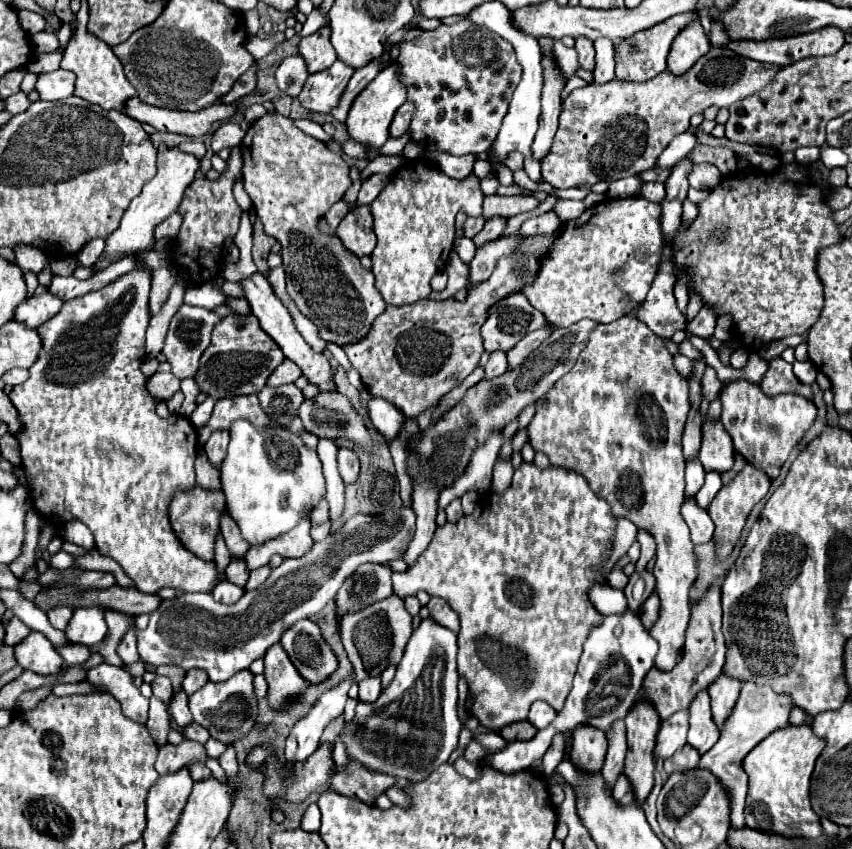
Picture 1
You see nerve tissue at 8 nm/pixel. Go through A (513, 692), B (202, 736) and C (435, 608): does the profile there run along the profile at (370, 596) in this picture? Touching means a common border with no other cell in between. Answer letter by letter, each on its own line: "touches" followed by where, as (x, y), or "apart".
A: touches (392, 582)
B: apart
C: apart

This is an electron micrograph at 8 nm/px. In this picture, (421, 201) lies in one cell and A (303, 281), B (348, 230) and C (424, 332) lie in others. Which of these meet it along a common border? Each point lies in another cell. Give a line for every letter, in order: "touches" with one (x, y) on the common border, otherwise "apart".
A: touches (377, 288)
B: touches (373, 230)
C: touches (406, 303)

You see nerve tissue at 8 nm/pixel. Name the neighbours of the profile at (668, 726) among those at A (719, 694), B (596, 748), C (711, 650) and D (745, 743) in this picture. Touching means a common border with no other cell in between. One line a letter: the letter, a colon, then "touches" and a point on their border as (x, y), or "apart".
A: apart
B: apart
C: touches (674, 713)
D: apart

